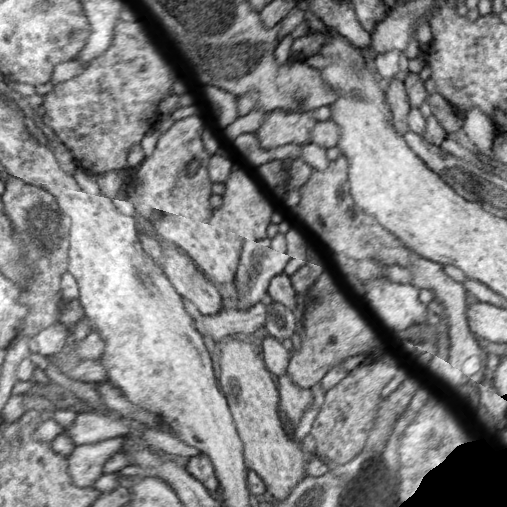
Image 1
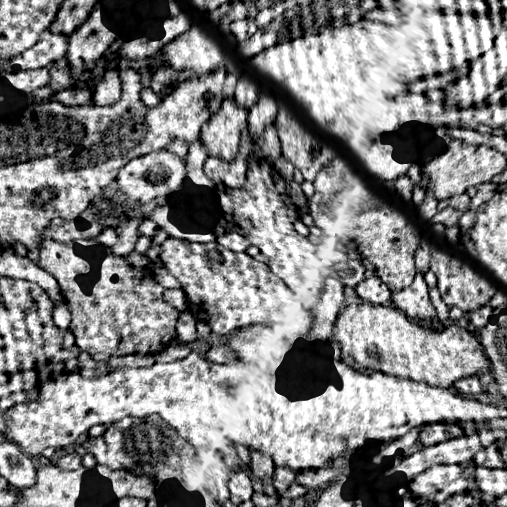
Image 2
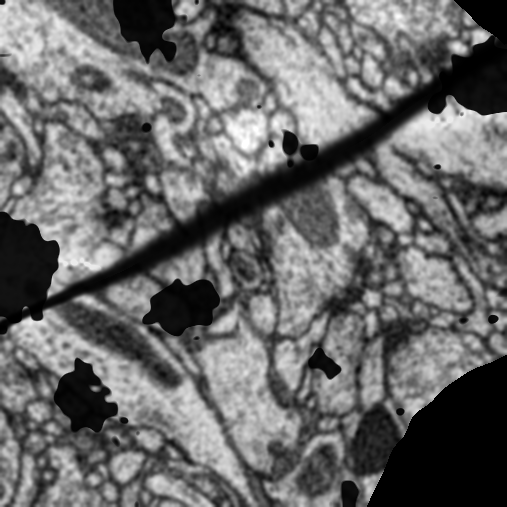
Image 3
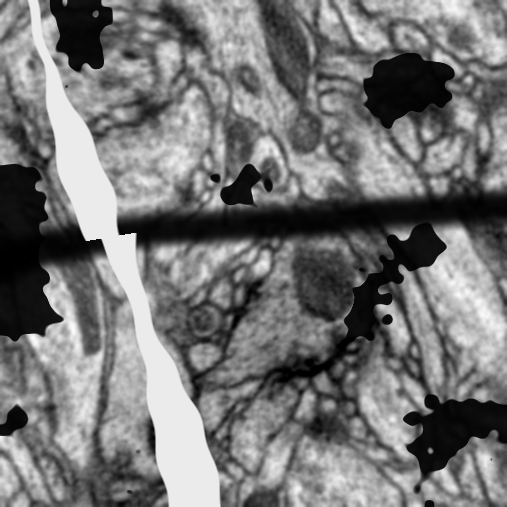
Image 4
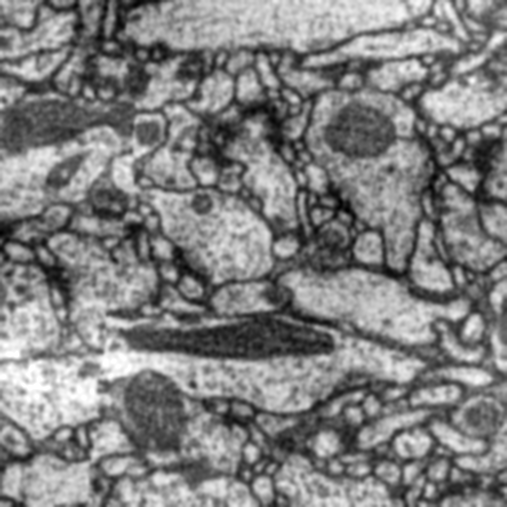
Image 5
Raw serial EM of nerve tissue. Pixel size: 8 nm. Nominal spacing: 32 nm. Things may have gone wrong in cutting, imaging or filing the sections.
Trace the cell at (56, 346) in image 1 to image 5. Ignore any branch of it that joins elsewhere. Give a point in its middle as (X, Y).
(252, 454)

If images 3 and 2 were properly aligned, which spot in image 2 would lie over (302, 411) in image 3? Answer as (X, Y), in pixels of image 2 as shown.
(456, 326)

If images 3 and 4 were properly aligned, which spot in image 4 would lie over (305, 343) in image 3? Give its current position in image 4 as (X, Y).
(233, 392)

